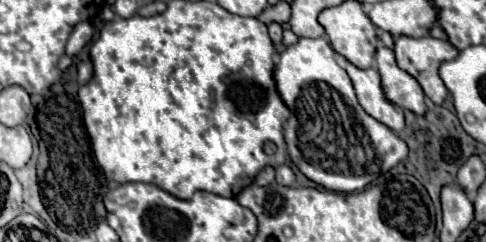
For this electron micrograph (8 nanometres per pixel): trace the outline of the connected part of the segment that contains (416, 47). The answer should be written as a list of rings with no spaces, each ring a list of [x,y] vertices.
[[[398,36],[394,54],[398,66],[418,80],[424,94],[434,104],[442,104],[446,100],[448,88],[438,76],[438,68],[444,60],[454,60],[458,56],[458,50],[448,40],[438,40],[432,36]]]

